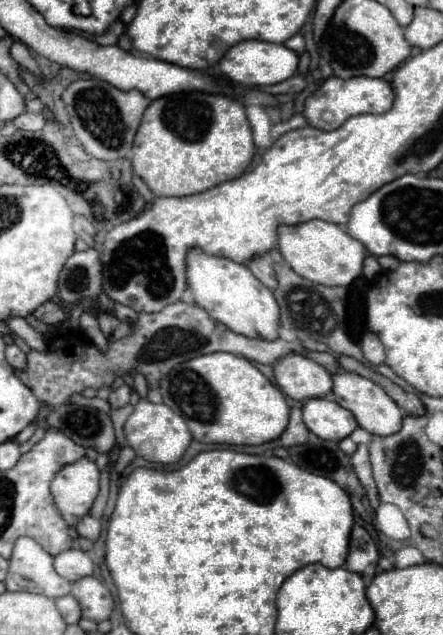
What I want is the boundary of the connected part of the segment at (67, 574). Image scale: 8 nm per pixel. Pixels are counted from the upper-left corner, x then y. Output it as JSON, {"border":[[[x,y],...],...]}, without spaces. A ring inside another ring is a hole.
{"border":[[[71,548],[55,556],[55,570],[69,582],[75,582],[79,578],[91,576],[93,574],[93,562],[83,550]]]}

